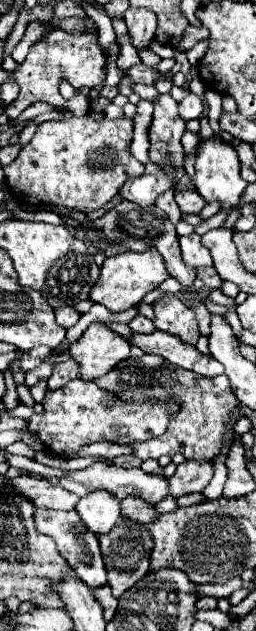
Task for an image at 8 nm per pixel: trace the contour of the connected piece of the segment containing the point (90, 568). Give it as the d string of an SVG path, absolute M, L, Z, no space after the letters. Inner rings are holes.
M40 508L40 510L34 512L34 524L36 524L38 532L50 536L56 542L58 552L76 570L76 574L80 576L80 580L84 580L92 588L106 584L106 568L104 568L104 562L102 562L98 538L92 532L86 532L86 528L82 528L82 520L78 520L78 512L76 510L60 512L60 510Z

